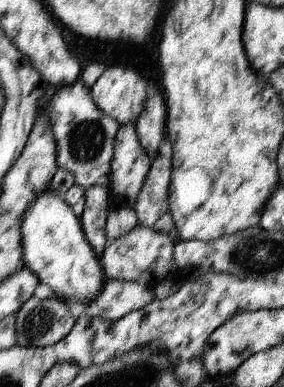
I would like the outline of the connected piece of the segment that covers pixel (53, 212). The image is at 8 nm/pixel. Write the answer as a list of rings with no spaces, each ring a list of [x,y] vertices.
[[[52,189],[40,192],[22,219],[23,261],[40,283],[52,287],[56,297],[63,301],[84,305],[99,295],[106,280],[100,258],[87,240],[82,218],[64,197]]]

